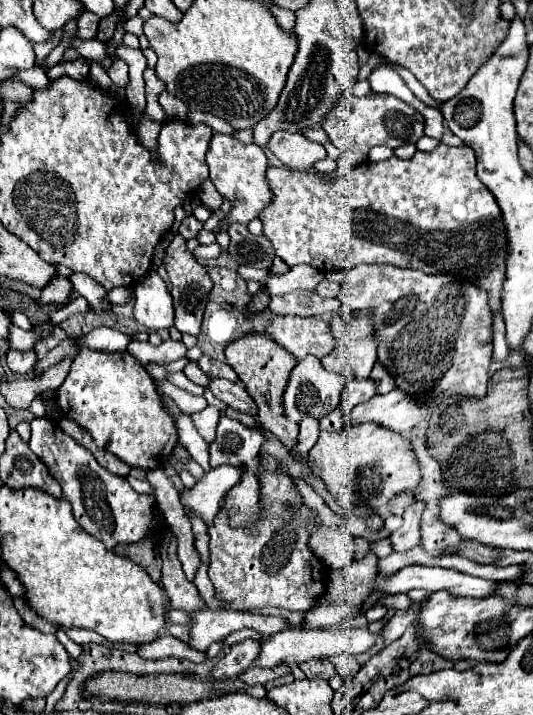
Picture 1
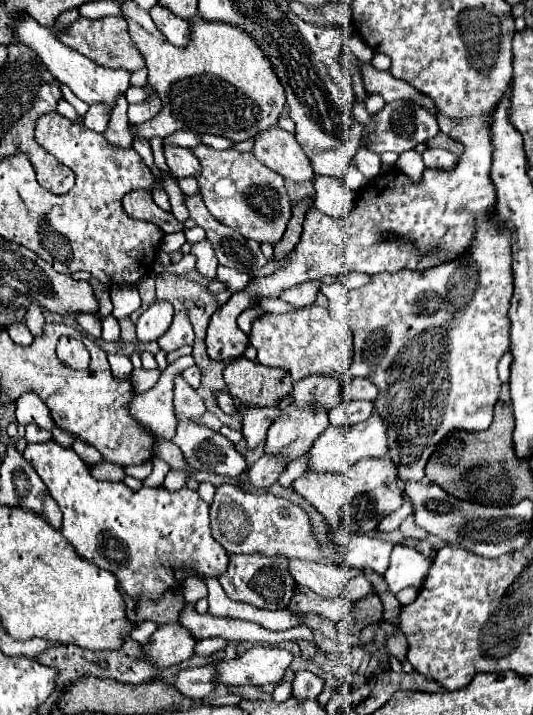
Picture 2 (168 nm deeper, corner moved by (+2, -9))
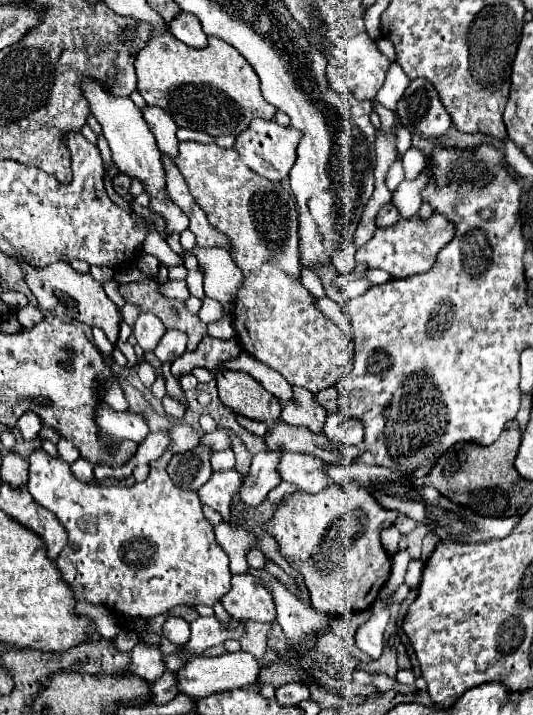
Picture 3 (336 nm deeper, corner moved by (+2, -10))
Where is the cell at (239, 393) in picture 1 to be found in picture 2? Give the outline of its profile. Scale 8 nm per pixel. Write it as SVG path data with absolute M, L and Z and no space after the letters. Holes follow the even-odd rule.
M238 404L238 414L242 416L242 434L250 448L258 446L266 440L266 432L270 422L278 416L276 408L260 408L260 406L244 406Z

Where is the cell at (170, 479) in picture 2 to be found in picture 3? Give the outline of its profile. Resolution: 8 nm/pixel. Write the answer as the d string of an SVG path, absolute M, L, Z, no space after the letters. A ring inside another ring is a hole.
M202 445L186 453L176 453L168 463L168 473L174 485L188 491L198 491L198 487L202 487L202 483L206 483L212 475L210 455L212 451Z

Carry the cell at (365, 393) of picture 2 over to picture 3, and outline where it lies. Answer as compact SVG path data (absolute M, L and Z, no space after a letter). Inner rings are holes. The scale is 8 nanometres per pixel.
M328 387L326 391L316 393L314 399L316 399L328 413L336 413L336 411L338 411L338 391L336 391L336 387Z

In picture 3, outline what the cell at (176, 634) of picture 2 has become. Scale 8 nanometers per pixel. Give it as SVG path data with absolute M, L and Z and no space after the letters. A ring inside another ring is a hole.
M138 643L132 649L130 655L130 671L134 675L138 675L140 679L144 679L146 683L154 683L156 679L162 677L162 651L156 645L146 645L146 643Z

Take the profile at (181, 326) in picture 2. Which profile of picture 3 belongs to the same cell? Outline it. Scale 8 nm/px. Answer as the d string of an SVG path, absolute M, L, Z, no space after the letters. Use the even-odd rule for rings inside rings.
M166 331L158 347L154 349L160 363L172 363L184 351L186 351L186 335L182 335L182 331Z

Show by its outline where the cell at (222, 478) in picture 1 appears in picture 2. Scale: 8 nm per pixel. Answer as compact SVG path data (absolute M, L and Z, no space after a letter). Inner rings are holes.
M54 440L42 444L28 444L22 454L44 480L52 498L58 502L64 520L62 534L70 540L76 552L88 562L112 572L118 578L122 590L136 598L140 594L156 600L168 588L180 588L188 576L218 576L228 566L228 552L212 538L208 504L200 498L196 490L182 488L168 492L164 486L148 488L142 486L138 492L132 492L124 482L100 482L90 476L88 464L78 458L72 448L64 448Z

